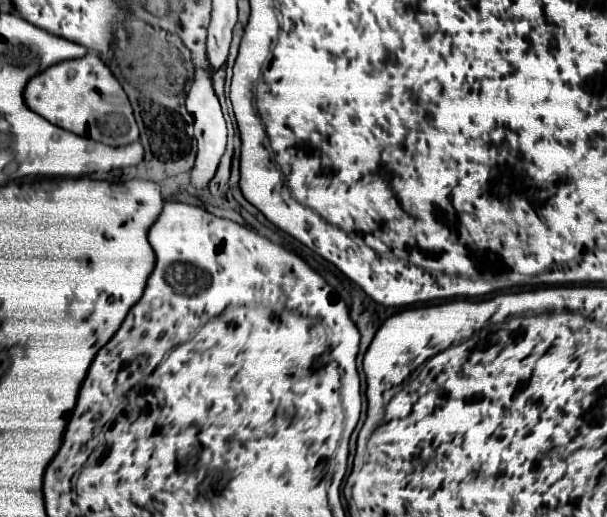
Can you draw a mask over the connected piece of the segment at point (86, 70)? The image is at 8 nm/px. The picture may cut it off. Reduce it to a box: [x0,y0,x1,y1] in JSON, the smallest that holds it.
[25,52,139,146]

